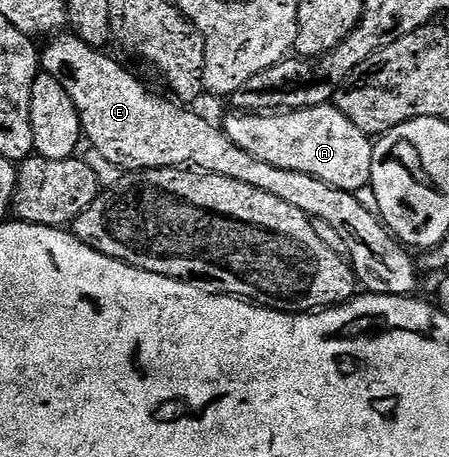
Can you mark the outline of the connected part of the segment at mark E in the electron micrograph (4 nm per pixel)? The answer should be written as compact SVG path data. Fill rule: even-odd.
M59 32L53 35L53 37L51 37L47 42L50 43L48 43L46 47L43 45L40 50L41 69L45 71L45 73L51 74L51 76L56 80L60 80L60 84L64 88L64 92L68 92L68 96L72 96L72 104L76 104L76 112L82 121L82 132L85 141L95 150L99 151L105 159L110 160L112 164L122 167L123 171L126 172L133 172L136 170L169 170L171 168L186 168L191 166L207 174L219 174L220 176L228 176L228 180L240 180L244 184L252 184L252 188L260 188L260 192L268 192L272 196L280 196L280 200L284 200L284 204L292 204L292 208L300 208L300 212L307 214L311 220L320 220L330 224L334 231L337 231L339 236L344 239L344 244L348 247L348 252L350 253L348 261L350 265L354 267L354 273L363 291L371 294L400 294L403 296L410 296L419 289L419 267L416 265L416 262L416 267L414 267L414 262L410 259L411 251L407 249L407 247L403 246L402 243L386 229L385 222L382 221L381 217L379 217L379 215L375 213L369 205L366 207L365 204L358 199L361 197L359 197L357 193L349 190L341 190L332 184L324 184L324 180L316 180L316 176L308 176L304 172L288 172L288 168L276 168L276 164L264 164L264 160L256 160L256 156L252 156L252 152L244 152L244 148L236 148L236 144L232 144L232 140L228 140L225 129L218 127L217 130L217 128L214 127L208 119L201 118L198 114L193 114L193 112L190 111L193 109L183 108L177 101L169 100L170 102L165 102L164 99L157 98L154 94L149 94L149 92L146 91L145 84L142 83L136 75L129 74L129 72L126 71L116 59L109 58L108 55L102 54L106 52L103 52L99 49L99 47L89 46L87 42L80 40L78 35L73 32Z

